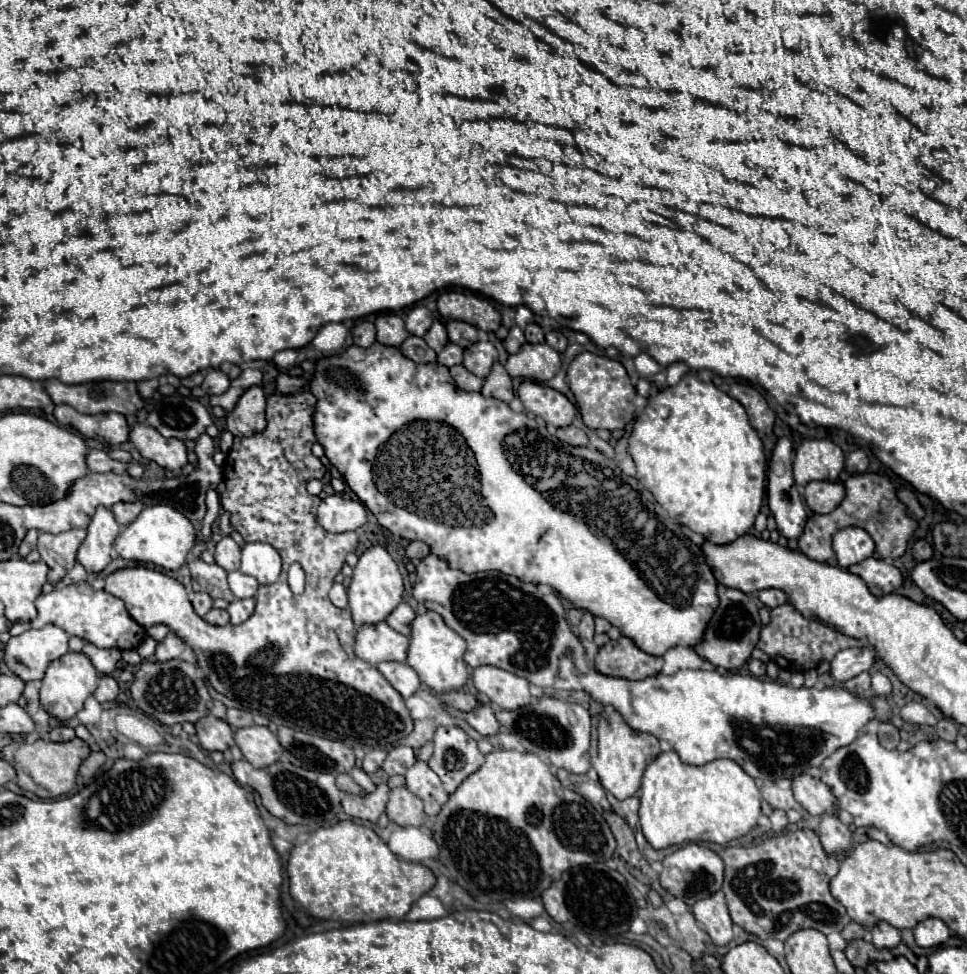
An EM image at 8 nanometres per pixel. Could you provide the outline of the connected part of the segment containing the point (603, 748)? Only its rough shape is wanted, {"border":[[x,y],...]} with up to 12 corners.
{"border":[[614,711],[592,737],[592,767],[606,791],[628,799],[660,755],[654,735]]}

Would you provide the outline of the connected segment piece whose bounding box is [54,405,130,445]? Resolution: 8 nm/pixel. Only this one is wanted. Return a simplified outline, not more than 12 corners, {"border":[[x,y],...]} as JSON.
{"border":[[56,405],[54,417],[84,437],[110,445],[128,441],[120,413],[84,415]]}

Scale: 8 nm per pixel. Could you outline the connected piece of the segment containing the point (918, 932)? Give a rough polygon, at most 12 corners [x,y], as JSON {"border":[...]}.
{"border":[[926,919],[914,927],[920,947],[946,943],[950,931],[940,919]]}

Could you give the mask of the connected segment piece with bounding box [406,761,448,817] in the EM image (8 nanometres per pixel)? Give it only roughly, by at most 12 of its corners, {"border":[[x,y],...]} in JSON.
{"border":[[424,761],[406,773],[406,787],[428,817],[448,801],[438,775]]}

